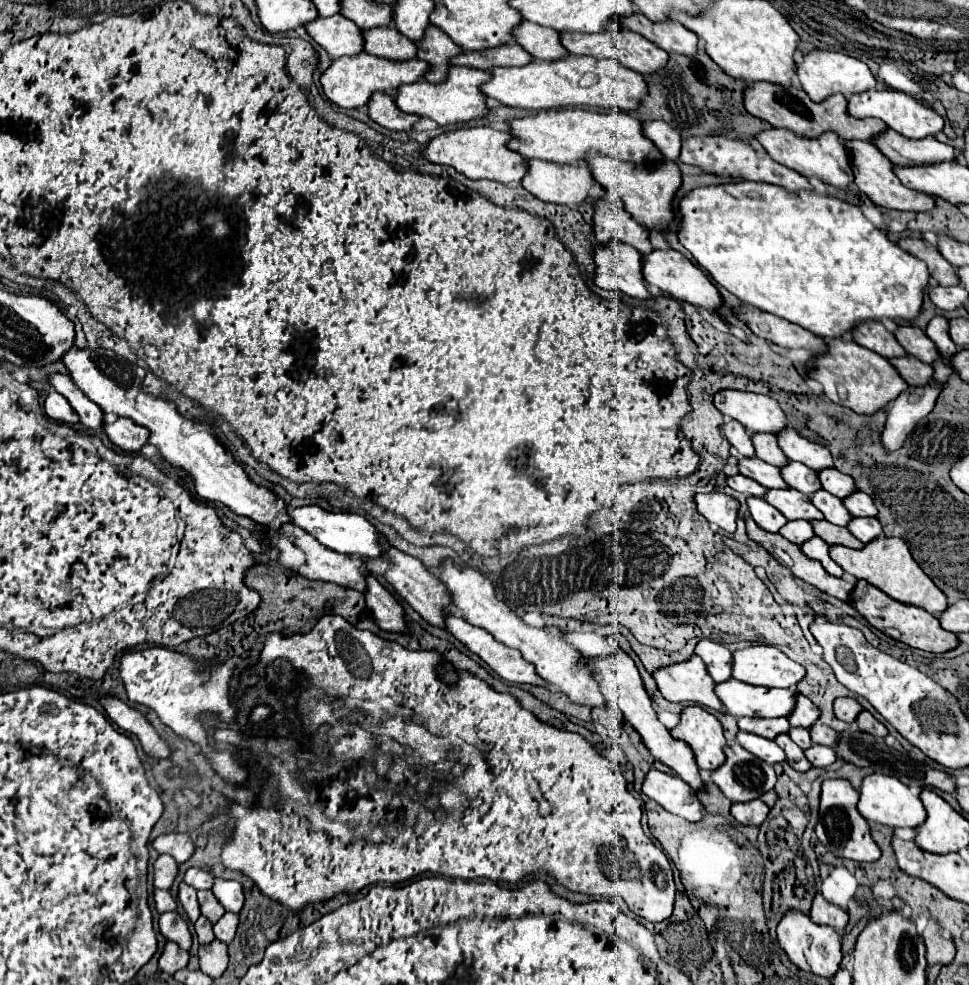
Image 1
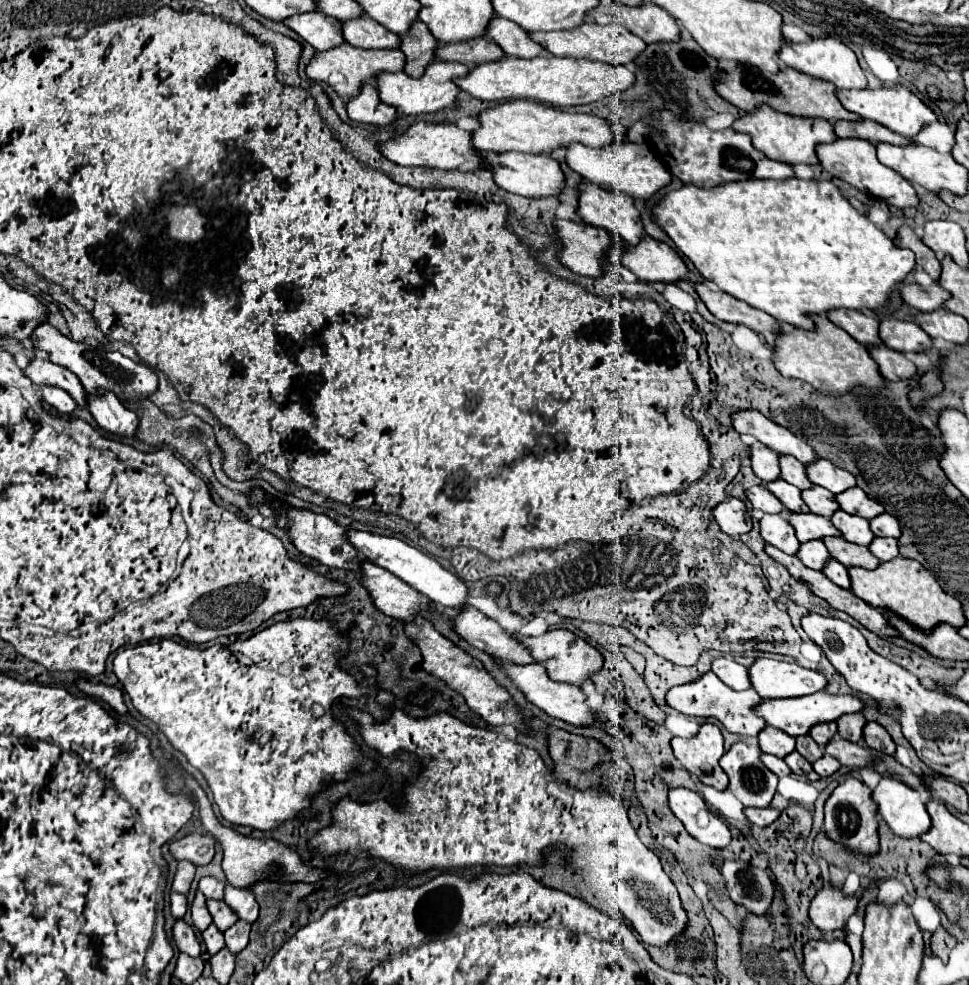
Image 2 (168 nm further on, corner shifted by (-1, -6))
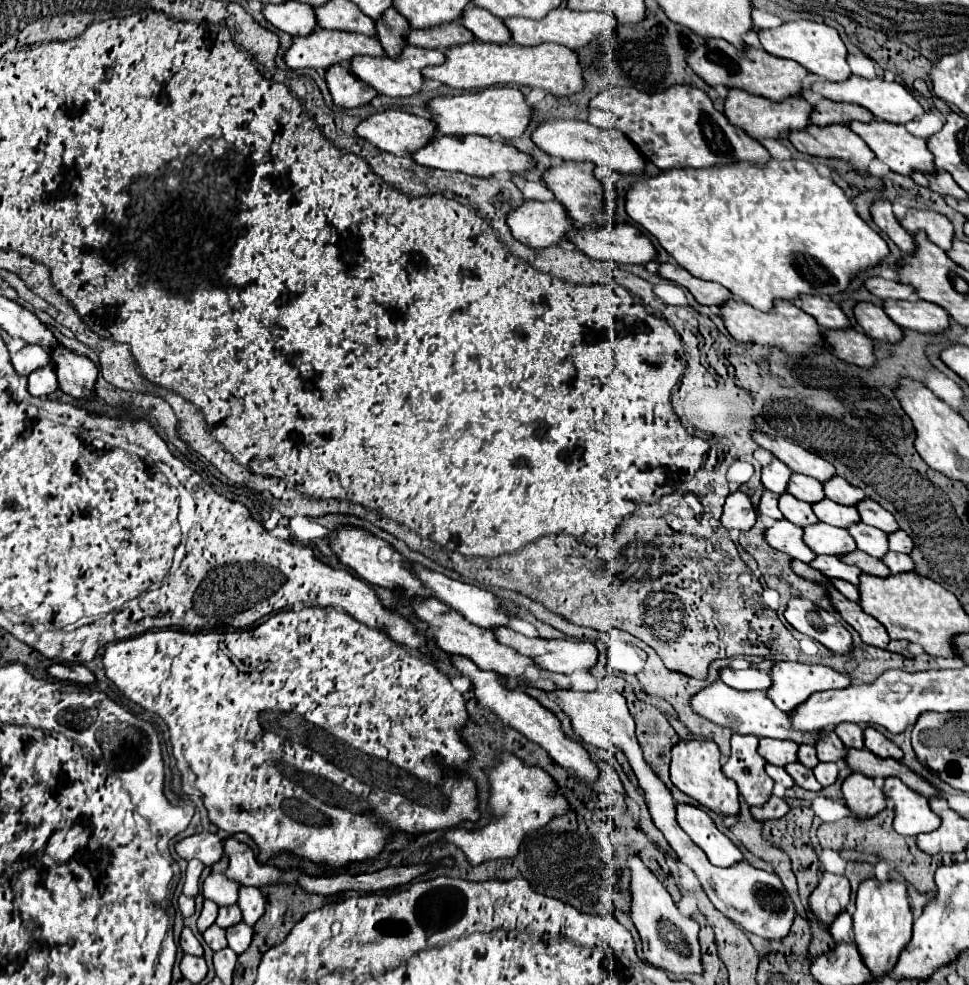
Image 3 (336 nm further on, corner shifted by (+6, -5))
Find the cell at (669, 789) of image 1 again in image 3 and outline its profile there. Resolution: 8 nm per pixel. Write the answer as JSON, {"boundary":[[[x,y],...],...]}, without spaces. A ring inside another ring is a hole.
{"boundary":[[[677,804],[677,822],[685,834],[705,852],[713,866],[729,868],[737,862],[743,862],[741,850],[715,826],[705,810],[689,804]]]}

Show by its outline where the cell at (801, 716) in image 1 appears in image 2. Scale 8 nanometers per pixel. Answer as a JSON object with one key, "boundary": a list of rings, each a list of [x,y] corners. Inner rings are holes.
{"boundary":[[[826,721],[826,723],[812,725],[808,735],[822,747],[822,745],[826,745],[834,737],[834,733],[836,733],[836,721]]]}

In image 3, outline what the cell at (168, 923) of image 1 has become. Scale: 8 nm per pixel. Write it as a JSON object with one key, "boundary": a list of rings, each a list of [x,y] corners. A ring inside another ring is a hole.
{"boundary":[[[185,928],[183,934],[181,934],[181,948],[185,954],[191,954],[191,956],[203,956],[203,946],[201,942],[195,938],[195,934]]]}

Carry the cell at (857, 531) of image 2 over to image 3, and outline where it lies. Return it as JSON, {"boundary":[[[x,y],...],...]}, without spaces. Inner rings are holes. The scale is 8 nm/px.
{"boundary":[[[859,522],[859,526],[849,526],[847,530],[855,538],[857,548],[867,552],[869,556],[881,560],[889,552],[887,534],[883,534],[883,530],[879,530],[875,526],[867,526],[863,522]]]}

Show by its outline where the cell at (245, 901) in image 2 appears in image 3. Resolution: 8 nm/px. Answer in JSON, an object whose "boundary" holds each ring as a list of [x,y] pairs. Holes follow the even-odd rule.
{"boundary":[[[243,886],[239,890],[239,902],[237,904],[243,912],[243,922],[249,926],[255,926],[255,922],[265,912],[265,898],[263,898],[261,890],[255,886]]]}

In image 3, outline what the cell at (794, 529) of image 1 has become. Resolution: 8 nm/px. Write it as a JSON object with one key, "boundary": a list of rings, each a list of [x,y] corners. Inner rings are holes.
{"boundary":[[[817,556],[811,564],[811,568],[819,570],[821,574],[825,574],[827,578],[841,578],[851,582],[853,586],[859,586],[859,576],[861,570],[857,566],[849,566],[845,562],[841,562],[839,558],[831,558],[831,556]]]}

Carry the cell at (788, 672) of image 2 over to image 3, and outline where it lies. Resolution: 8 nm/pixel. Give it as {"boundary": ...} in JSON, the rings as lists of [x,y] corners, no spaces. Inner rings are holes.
{"boundary":[[[777,662],[771,670],[771,678],[773,684],[767,696],[775,700],[775,706],[781,710],[795,710],[815,692],[847,688],[851,684],[851,678],[829,666],[799,662]]]}

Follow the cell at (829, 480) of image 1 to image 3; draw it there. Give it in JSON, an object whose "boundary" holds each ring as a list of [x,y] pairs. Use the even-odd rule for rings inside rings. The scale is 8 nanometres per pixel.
{"boundary":[[[867,498],[867,502],[861,502],[857,506],[859,514],[861,514],[861,522],[863,524],[869,524],[869,526],[875,526],[887,534],[891,532],[897,532],[899,530],[899,524],[895,522],[895,516],[891,512],[887,512],[883,506],[879,506],[875,500]]]}

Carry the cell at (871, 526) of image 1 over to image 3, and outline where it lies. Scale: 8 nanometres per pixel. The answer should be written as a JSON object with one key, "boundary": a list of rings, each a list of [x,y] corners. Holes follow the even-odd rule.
{"boundary":[[[887,554],[887,558],[883,558],[883,562],[891,568],[893,574],[901,574],[901,572],[915,572],[915,564],[911,562],[911,556],[907,554]]]}

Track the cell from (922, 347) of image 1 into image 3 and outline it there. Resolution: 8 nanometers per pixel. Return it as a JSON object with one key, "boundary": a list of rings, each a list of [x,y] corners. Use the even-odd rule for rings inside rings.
{"boundary":[[[859,302],[855,306],[853,314],[855,314],[855,320],[861,326],[861,330],[873,340],[897,344],[903,338],[901,328],[879,306],[873,306],[869,302]]]}

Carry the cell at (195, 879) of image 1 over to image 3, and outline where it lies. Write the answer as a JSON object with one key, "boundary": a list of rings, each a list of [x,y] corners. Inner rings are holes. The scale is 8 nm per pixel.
{"boundary":[[[211,874],[203,884],[203,896],[207,900],[217,902],[219,906],[233,906],[237,904],[241,884],[229,880],[225,874]]]}

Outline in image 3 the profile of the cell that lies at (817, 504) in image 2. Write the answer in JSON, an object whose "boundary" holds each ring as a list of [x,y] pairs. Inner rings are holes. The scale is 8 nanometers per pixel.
{"boundary":[[[825,498],[823,502],[817,502],[813,506],[813,512],[815,512],[815,516],[821,522],[831,524],[831,526],[837,526],[837,528],[849,528],[851,524],[861,522],[861,516],[859,516],[859,512],[855,508],[849,508],[849,506],[831,502],[829,498]]]}

